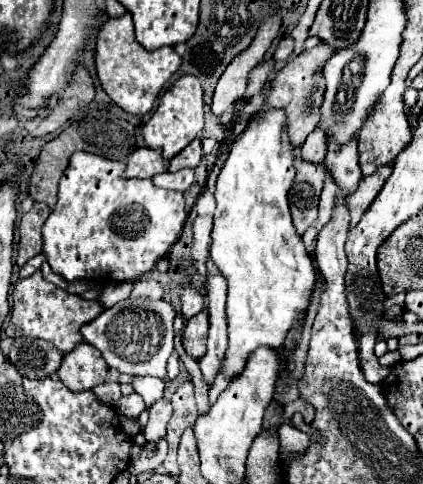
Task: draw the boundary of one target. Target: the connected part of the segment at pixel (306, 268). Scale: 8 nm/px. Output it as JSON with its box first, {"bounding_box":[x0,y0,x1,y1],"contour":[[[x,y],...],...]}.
{"bounding_box":[210,108,316,378],"contour":[[[280,108],[258,112],[248,120],[244,132],[232,144],[216,182],[216,212],[212,228],[214,244],[210,248],[210,258],[228,282],[226,314],[230,344],[222,372],[230,374],[230,378],[240,374],[248,354],[254,352],[258,346],[280,348],[288,330],[302,318],[302,312],[306,312],[310,304],[310,296],[316,282],[316,270],[312,258],[304,248],[302,238],[296,234],[292,226],[288,208],[288,190],[296,176],[294,160],[296,148],[292,146],[286,130],[286,112]]]}

